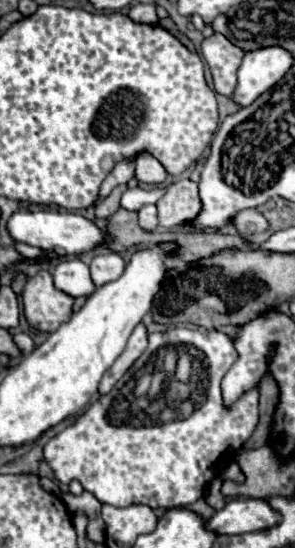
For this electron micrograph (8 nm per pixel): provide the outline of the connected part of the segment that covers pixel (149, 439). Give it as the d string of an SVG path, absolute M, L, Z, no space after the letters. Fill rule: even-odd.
M174 327L164 333L152 333L148 341L142 357L118 381L114 391L102 395L74 423L44 445L44 459L60 483L68 485L72 479L80 481L102 505L120 508L148 505L152 509L188 507L206 493L206 487L214 479L214 463L218 477L228 463L228 455L234 459L252 435L258 423L258 391L252 389L244 393L230 409L222 405L220 381L238 359L234 343L226 333L200 333L198 329ZM180 353L188 353L190 357L188 383L192 393L162 407L154 405L158 397L138 399L134 395L136 381L156 369L168 371L172 365L166 363L172 361L176 371Z

